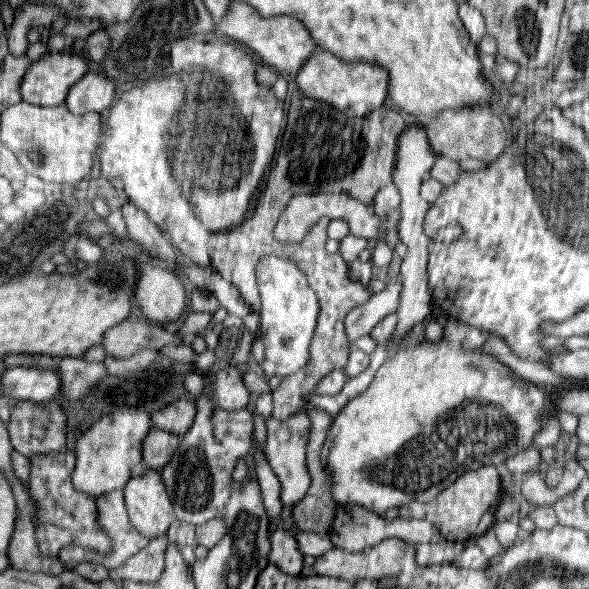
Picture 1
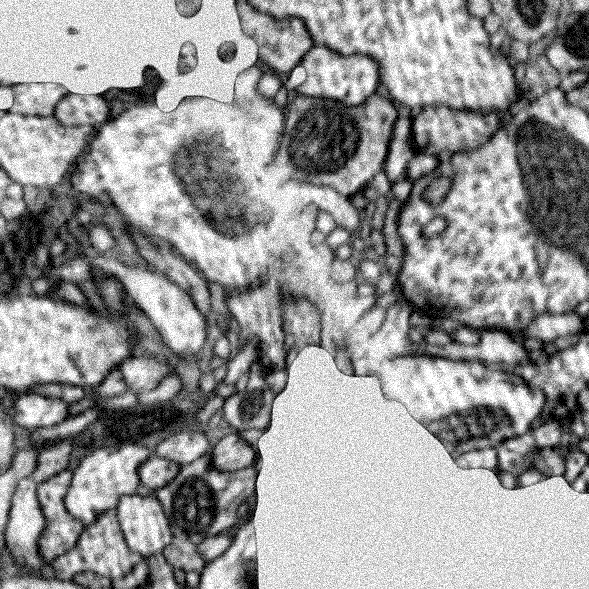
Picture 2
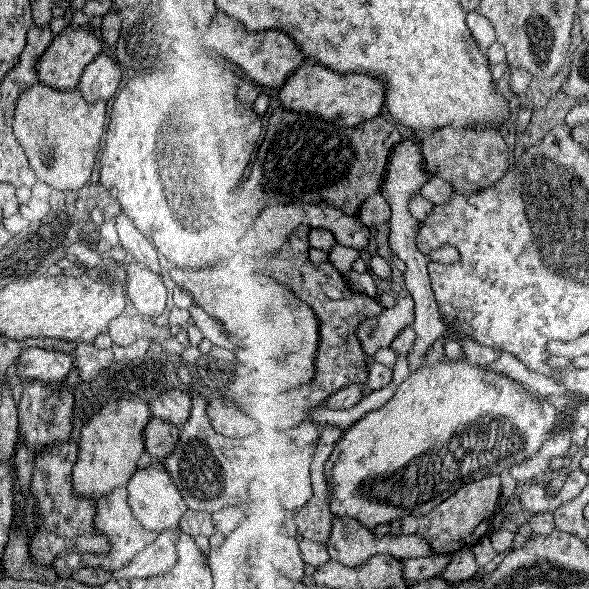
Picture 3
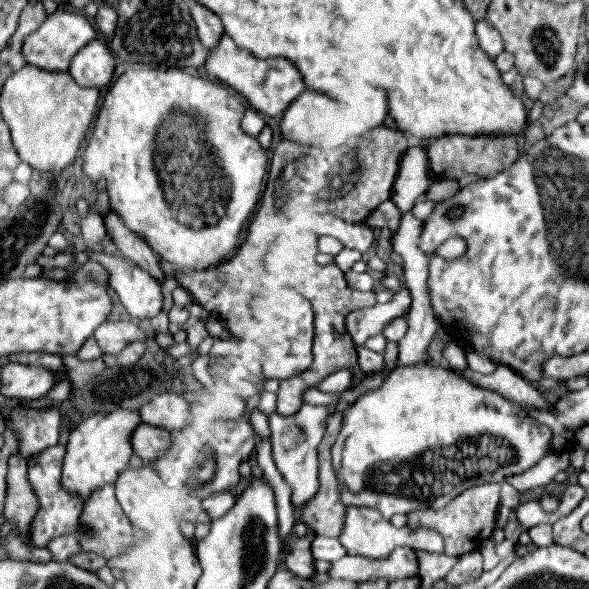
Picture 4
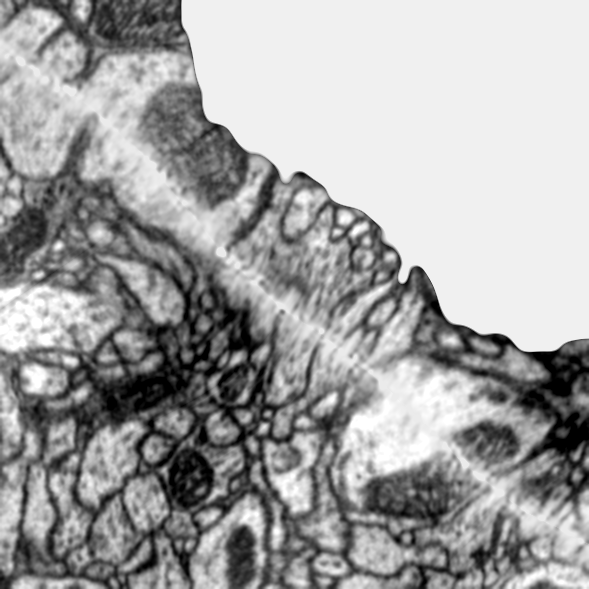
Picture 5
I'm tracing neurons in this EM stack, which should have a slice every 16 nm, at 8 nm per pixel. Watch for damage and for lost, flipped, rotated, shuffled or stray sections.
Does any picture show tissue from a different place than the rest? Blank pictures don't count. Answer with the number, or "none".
none

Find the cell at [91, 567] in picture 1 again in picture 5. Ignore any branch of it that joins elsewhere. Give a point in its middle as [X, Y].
[99, 572]

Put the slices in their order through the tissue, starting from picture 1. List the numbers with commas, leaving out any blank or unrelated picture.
1, 3, 4, 5, 2

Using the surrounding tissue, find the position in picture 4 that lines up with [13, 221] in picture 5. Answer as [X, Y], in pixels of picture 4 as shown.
[17, 212]

